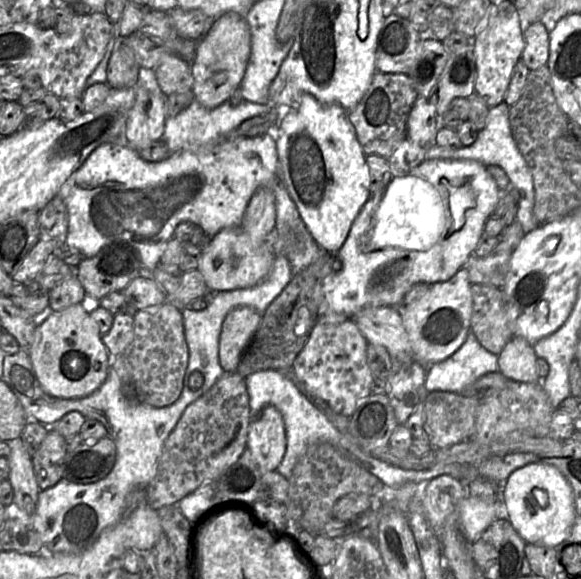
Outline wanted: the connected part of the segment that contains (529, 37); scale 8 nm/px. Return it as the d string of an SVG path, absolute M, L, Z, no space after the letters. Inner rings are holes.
M541 21L529 25L523 32L524 50L521 59L530 71L547 65L550 30Z

